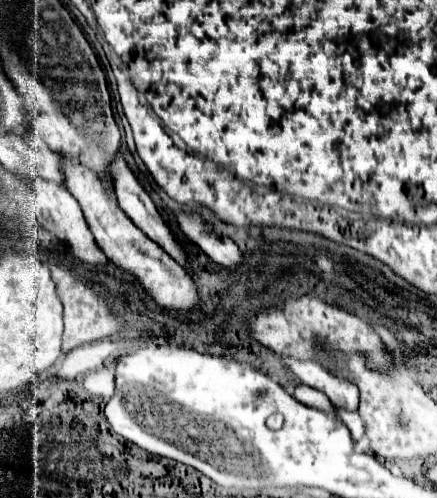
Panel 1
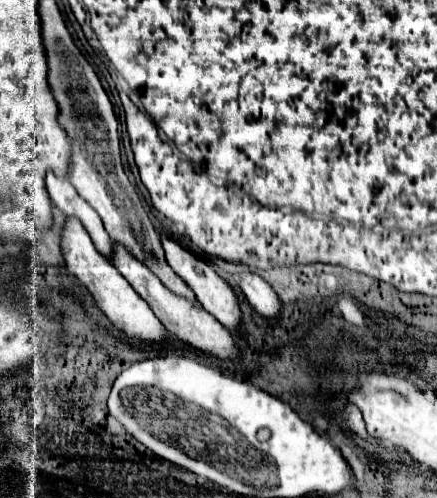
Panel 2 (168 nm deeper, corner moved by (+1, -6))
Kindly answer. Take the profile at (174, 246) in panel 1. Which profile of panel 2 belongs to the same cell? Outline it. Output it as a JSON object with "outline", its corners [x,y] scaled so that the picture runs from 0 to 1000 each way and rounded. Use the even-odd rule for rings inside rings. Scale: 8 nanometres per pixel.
{"outline":[[[373,476],[368,488],[373,488],[373,504],[378,504],[382,528],[387,528],[391,540],[446,584],[451,604],[455,604],[501,649],[510,649],[510,653],[524,657],[524,661],[547,665],[547,657],[551,657],[551,629],[547,629],[542,596],[538,596],[538,588],[529,584],[529,576],[474,532],[474,524],[455,520],[451,512],[442,512],[442,508],[428,504],[428,500],[419,500],[405,484],[396,484],[396,480],[387,480],[387,476]]]}

